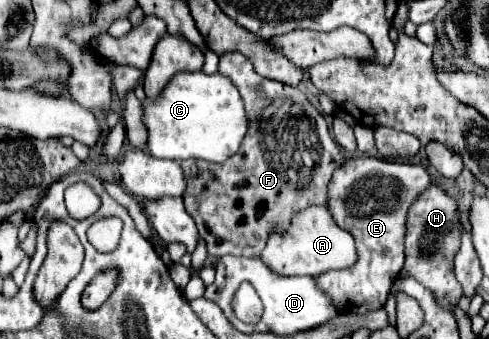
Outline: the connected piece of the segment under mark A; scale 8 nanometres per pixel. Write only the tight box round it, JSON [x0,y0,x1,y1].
[261,207,359,277]

